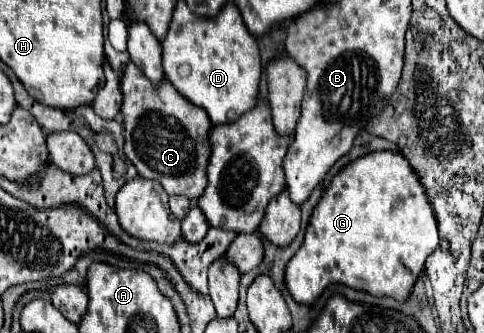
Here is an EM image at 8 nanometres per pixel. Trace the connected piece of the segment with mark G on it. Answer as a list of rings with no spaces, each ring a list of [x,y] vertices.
[[[373,151],[333,177],[311,215],[303,245],[287,263],[285,283],[293,299],[305,305],[311,305],[331,283],[343,283],[375,297],[405,301],[437,243],[439,231],[431,203],[407,159],[397,151]]]

